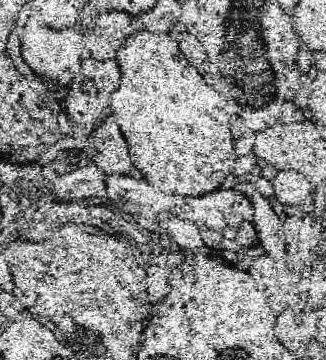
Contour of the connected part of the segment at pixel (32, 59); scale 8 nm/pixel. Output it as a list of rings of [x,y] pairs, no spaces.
[[[31,19],[29,25],[21,33],[21,53],[23,53],[25,63],[33,71],[37,71],[49,79],[57,79],[57,81],[69,81],[79,73],[79,69],[81,69],[79,53],[81,53],[83,43],[85,43],[85,37],[79,35],[79,31],[75,27],[49,29],[49,27],[39,25],[35,19]]]

